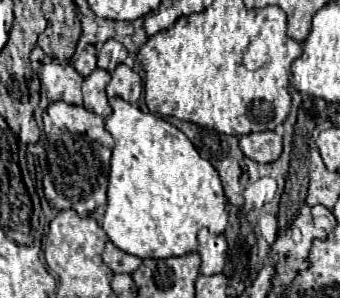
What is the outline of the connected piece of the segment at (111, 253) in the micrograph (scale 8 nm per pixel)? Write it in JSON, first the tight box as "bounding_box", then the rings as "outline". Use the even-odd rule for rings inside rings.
{"bounding_box":[103,241,141,273],"outline":[[[107,241],[107,245],[105,245],[103,259],[113,273],[133,273],[141,265],[139,257],[119,251],[119,247],[115,247],[111,241]]]}

